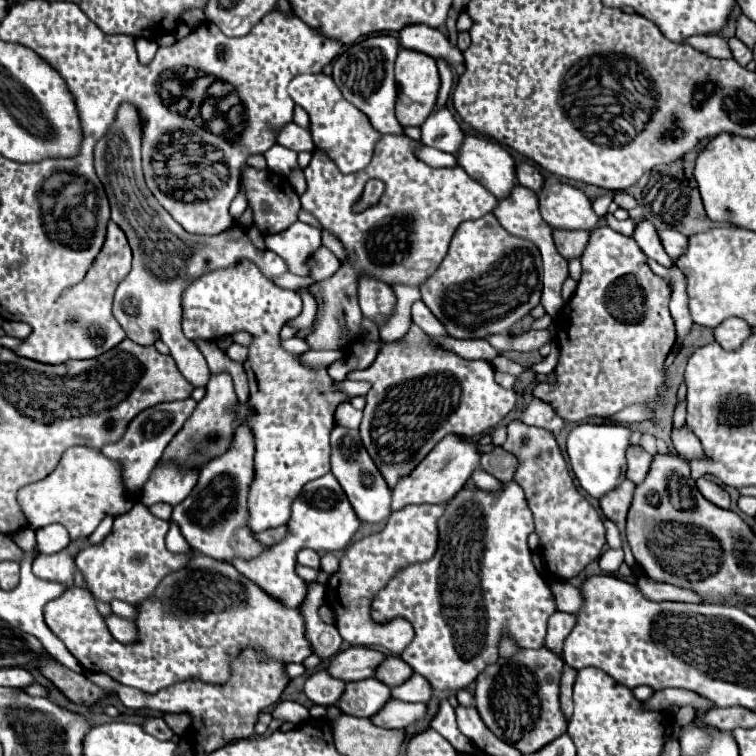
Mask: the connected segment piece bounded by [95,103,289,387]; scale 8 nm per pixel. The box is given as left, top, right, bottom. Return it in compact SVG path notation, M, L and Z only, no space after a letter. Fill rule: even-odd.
M123 103L117 115L117 121L113 125L113 129L101 137L101 141L95 147L95 171L105 187L105 193L109 197L111 203L111 219L125 231L131 249L133 249L133 269L131 273L119 283L117 291L115 291L115 301L113 301L113 315L119 321L119 325L123 327L123 331L127 333L127 337L139 345L153 345L157 339L161 339L173 359L179 365L179 371L194 387L205 387L209 378L210 371L205 361L205 357L201 355L199 347L195 341L187 339L183 335L181 329L181 319L183 319L183 309L181 309L181 297L183 291L195 281L199 279L199 275L205 275L207 271L215 271L215 269L227 269L243 259L255 261L257 267L261 269L261 273L269 279L281 277L285 273L289 273L287 263L273 251L269 249L257 249L251 239L247 237L245 229L239 223L233 223L231 227L227 227L225 231L217 233L217 235L191 235L187 231L183 231L183 227L159 205L159 201L151 195L151 191L145 185L145 177L141 171L141 137L139 137L139 117L137 111Z

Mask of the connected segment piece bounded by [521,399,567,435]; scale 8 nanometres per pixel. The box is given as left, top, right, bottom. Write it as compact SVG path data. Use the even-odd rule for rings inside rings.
M533 399L527 409L523 411L521 415L521 421L527 423L527 425L535 425L535 427L543 427L543 429L549 429L551 433L561 433L563 427L565 427L565 419L561 419L555 409L547 403L547 401L541 401L541 399Z

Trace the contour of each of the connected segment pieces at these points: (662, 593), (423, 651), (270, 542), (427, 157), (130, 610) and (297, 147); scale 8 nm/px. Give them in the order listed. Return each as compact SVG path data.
M639 575L637 577L637 589L651 601L687 601L687 603L701 603L699 595L695 595L693 591L669 585L669 583L659 583L649 579L647 575Z
M515 481L505 483L505 489L499 493L465 487L447 503L447 511L439 519L439 547L435 557L431 561L405 567L383 591L377 593L371 611L377 621L405 617L415 627L415 639L401 653L401 659L409 663L415 673L425 675L433 689L445 695L455 695L455 691L469 687L487 665L499 659L497 647L503 631L517 639L525 649L543 647L547 619L557 611L557 607L551 587L531 561L527 537L534 531L533 515L527 507L523 489Z
M275 527L275 529L267 529L263 533L257 533L257 539L267 545L267 547L273 547L275 543L279 543L283 539L283 535L287 535L287 527Z
M423 147L417 151L419 159L423 159L429 167L457 167L457 159L451 153L443 153L431 147Z
M113 601L113 603L111 603L111 609L113 609L113 613L115 613L117 617L123 617L123 619L127 619L127 621L131 621L131 623L135 623L135 619L137 619L137 615L139 615L139 611L137 611L133 605L123 603L123 601Z
M289 123L277 137L277 143L291 149L291 151L311 151L315 145L313 145L313 139L309 135L309 131L297 127L295 123Z

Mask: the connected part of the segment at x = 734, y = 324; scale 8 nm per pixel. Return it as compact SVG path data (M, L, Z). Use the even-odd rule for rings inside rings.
M735 317L723 321L715 329L715 341L727 351L739 349L749 335L751 335L751 327L747 327L747 323L743 323L743 319L735 319Z

